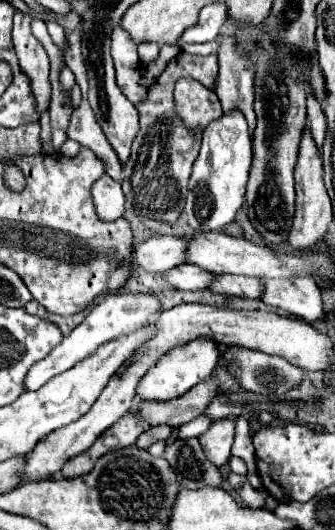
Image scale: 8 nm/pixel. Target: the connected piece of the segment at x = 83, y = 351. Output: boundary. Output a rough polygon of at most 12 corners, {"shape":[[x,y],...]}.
{"shape":[[111,294],[23,380],[41,388],[99,344],[145,326],[155,296]]}

